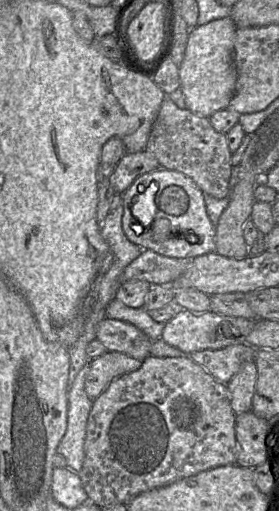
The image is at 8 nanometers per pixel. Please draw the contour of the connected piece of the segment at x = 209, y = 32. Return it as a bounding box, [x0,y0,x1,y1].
[179,17,237,118]

